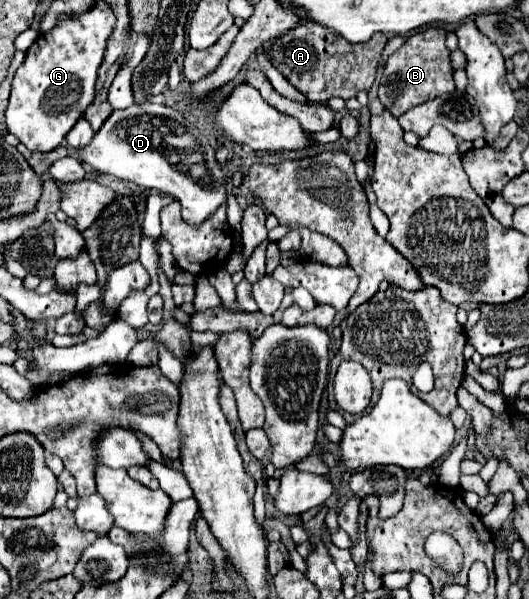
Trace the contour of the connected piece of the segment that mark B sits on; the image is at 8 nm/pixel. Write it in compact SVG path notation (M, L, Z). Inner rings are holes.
M429 27L405 39L403 47L399 47L385 65L381 85L379 85L379 99L393 113L393 117L403 115L407 109L421 105L441 93L455 91L453 83L453 67L451 67L451 51L445 47L447 31L441 27Z

